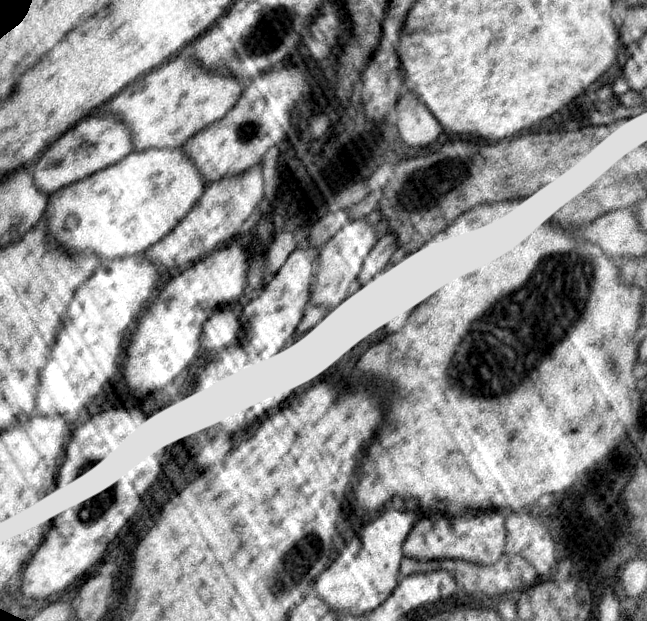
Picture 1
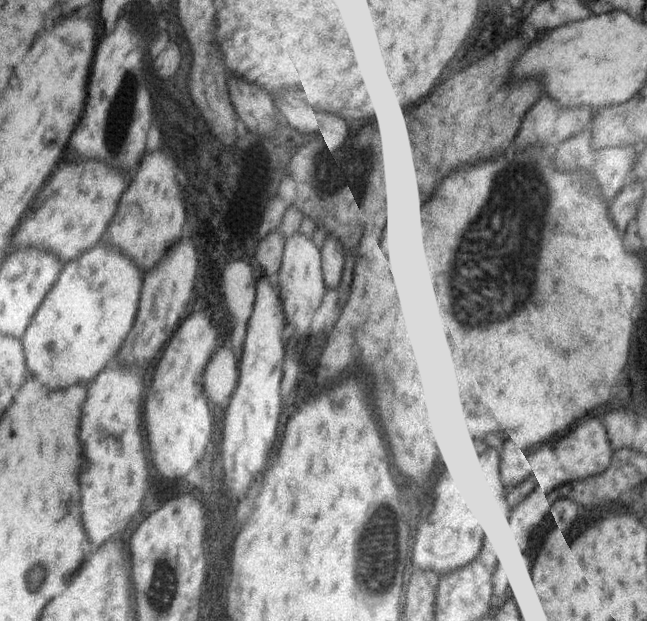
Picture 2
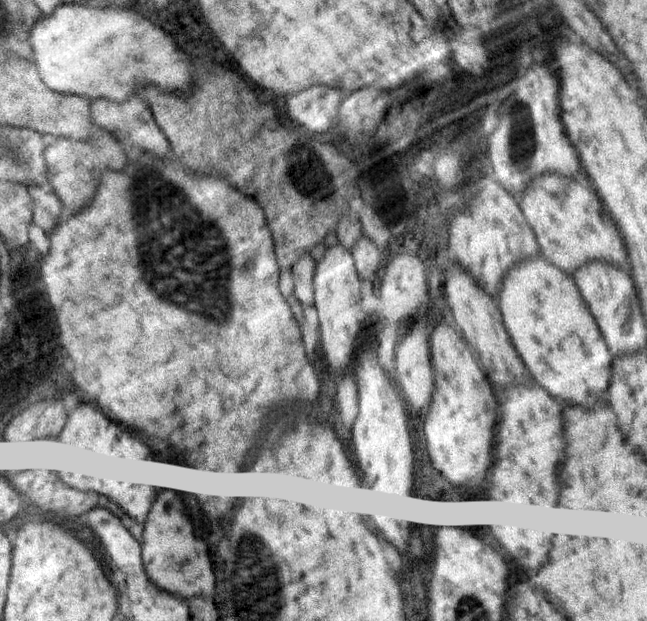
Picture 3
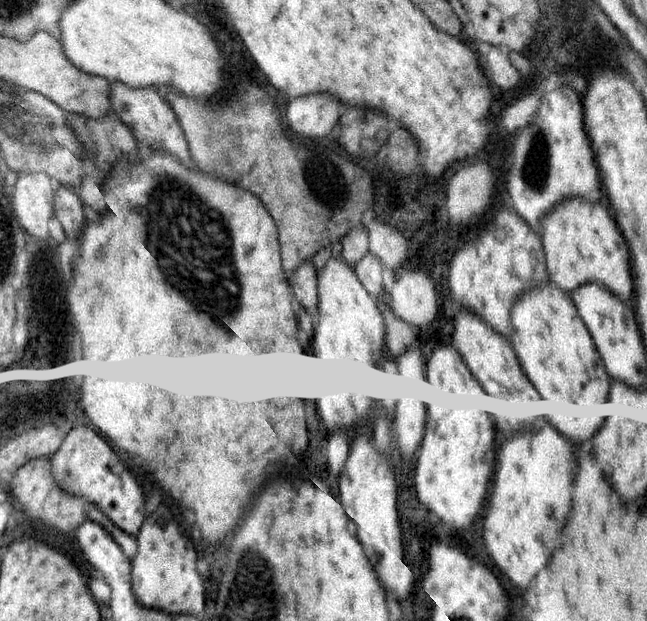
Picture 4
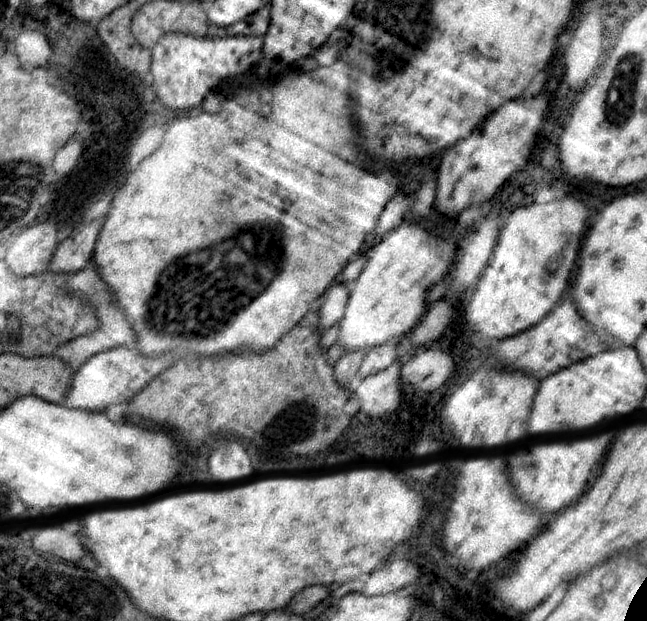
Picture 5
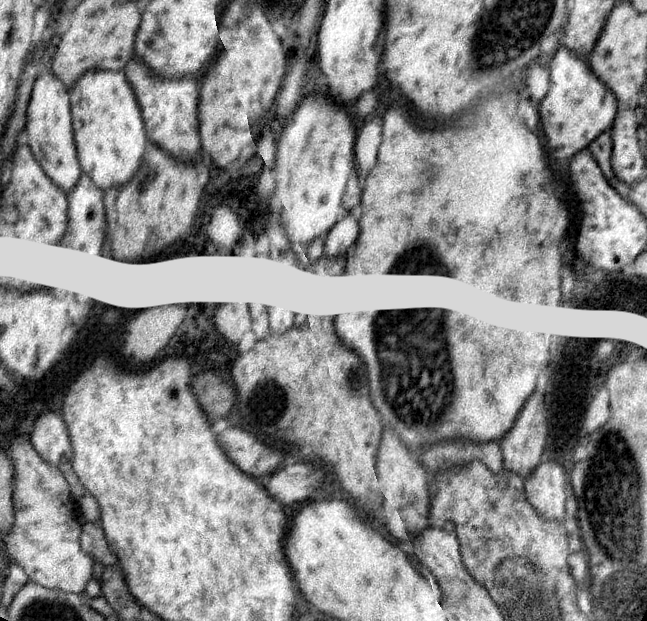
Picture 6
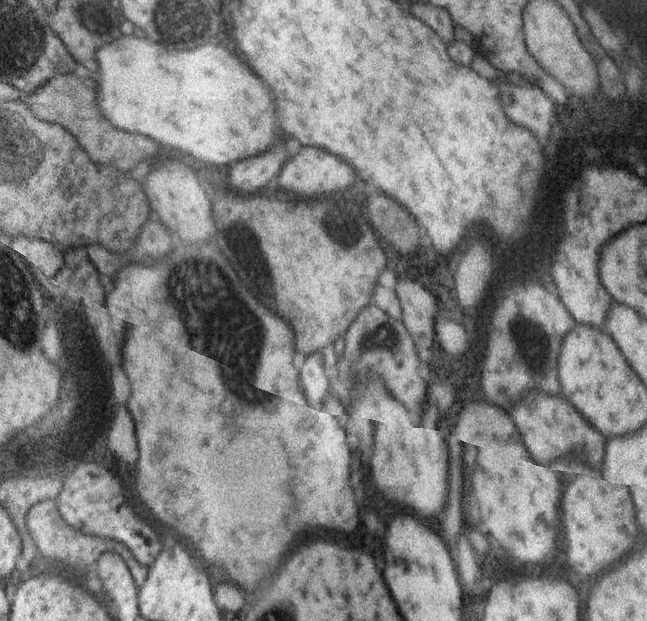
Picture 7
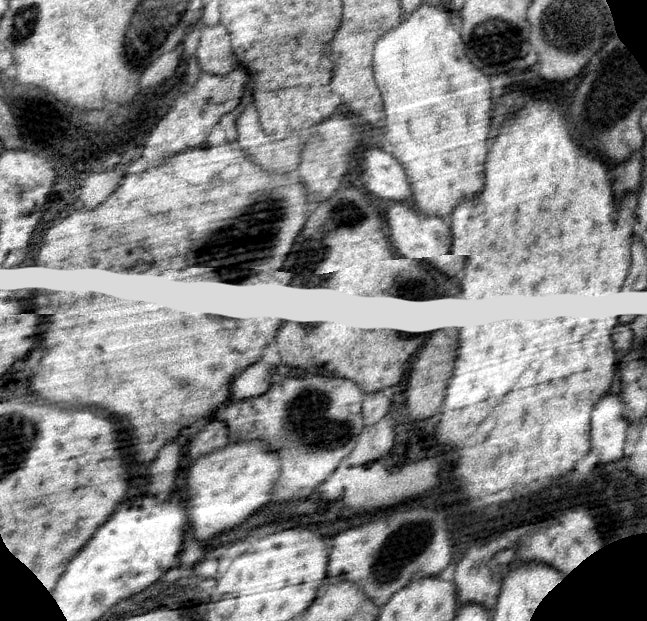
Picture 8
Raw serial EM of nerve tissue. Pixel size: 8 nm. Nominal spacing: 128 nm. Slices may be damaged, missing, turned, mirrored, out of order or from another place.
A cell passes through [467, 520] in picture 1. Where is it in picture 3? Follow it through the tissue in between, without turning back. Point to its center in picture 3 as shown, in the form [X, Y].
[91, 441]

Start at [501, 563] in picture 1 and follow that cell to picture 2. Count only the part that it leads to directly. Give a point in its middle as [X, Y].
[626, 471]

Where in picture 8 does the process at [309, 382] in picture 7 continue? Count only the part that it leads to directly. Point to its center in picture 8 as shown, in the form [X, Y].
[255, 380]

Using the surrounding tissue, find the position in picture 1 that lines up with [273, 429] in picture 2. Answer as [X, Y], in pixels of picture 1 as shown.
[252, 424]

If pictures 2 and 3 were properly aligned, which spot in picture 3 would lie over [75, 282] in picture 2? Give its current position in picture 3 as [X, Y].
[553, 281]

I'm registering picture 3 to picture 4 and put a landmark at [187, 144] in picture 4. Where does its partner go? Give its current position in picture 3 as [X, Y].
[185, 165]

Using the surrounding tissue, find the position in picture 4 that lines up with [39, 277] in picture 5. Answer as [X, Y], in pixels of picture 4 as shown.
[63, 193]

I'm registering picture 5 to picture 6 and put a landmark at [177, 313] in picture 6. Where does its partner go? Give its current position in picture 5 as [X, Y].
[440, 428]

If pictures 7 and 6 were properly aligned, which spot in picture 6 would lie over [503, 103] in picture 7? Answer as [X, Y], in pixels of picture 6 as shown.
[65, 438]

